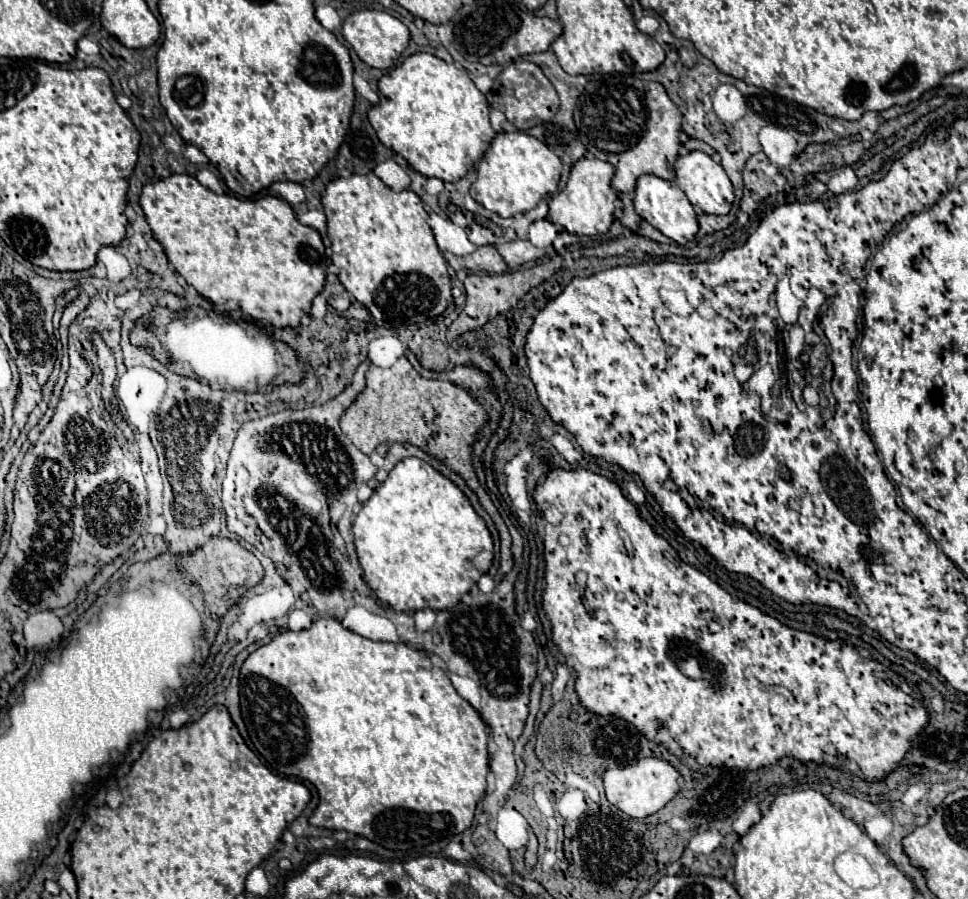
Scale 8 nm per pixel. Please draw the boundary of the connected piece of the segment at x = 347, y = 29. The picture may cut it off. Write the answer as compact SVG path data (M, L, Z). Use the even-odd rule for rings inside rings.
M362 9L362 11L354 11L342 25L342 35L344 39L352 45L352 49L356 51L356 55L370 67L376 69L390 69L394 67L394 63L398 61L398 57L402 55L402 51L406 49L408 41L410 41L410 33L408 27L392 17L386 11L372 11L372 9Z

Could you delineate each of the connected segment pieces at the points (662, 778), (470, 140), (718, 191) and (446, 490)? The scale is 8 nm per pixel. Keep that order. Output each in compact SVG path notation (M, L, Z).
M650 757L650 759L640 761L638 765L608 769L603 775L603 784L606 798L612 805L622 809L626 815L632 815L636 819L644 819L648 815L656 813L658 809L662 809L678 793L680 775L668 761Z
M414 53L378 81L380 101L368 111L378 139L402 155L424 177L462 179L496 135L488 121L488 101L464 69L430 53Z
M702 151L684 153L676 159L674 169L676 169L676 183L686 193L686 197L692 205L700 207L704 213L714 213L714 215L726 215L730 211L730 207L734 203L732 183L728 179L726 171L722 169L722 165L716 163L710 155L706 155Z
M408 457L404 461L400 461L388 475L388 479L384 483L380 483L372 497L362 505L360 513L356 515L354 519L354 527L352 527L352 535L354 535L354 547L356 547L356 555L358 555L358 563L362 567L362 579L370 585L370 589L376 593L376 597L390 605L392 609L396 611L418 611L418 609L434 609L434 611L440 611L440 609L452 609L456 605L456 597L460 601L460 597L464 593L470 591L470 587L480 579L482 573L486 573L492 565L492 557L494 557L494 545L492 545L492 537L490 537L490 531L488 527L484 525L484 521L478 517L478 513L472 509L470 501L466 499L466 495L446 477L442 477L432 465L428 465L426 461L422 459L416 459L416 457Z

